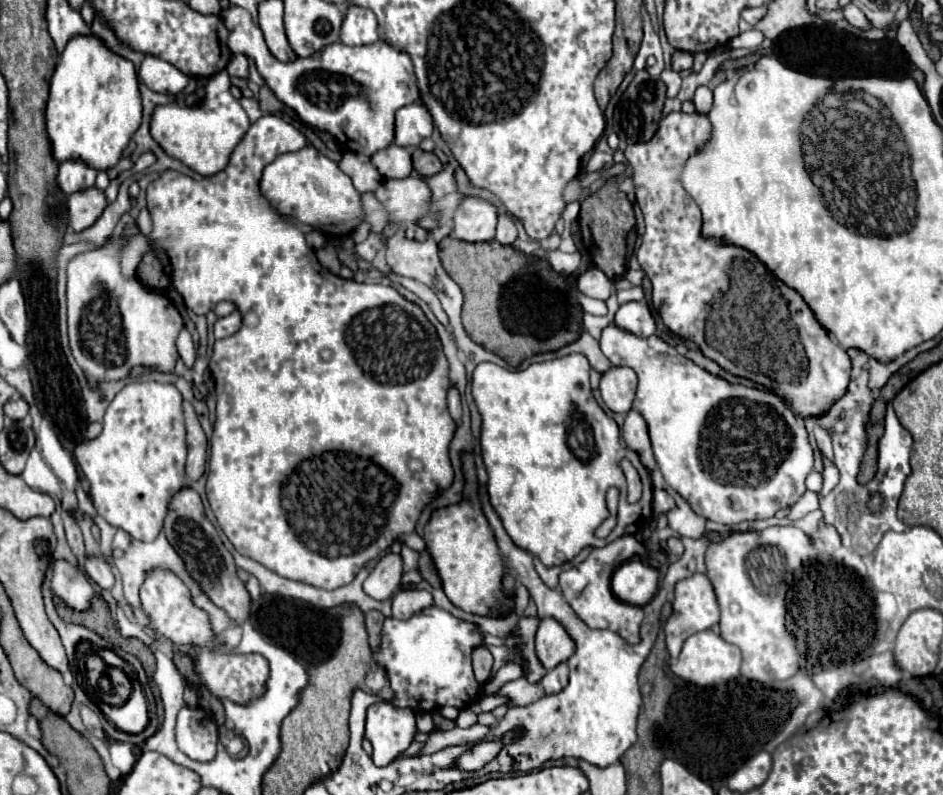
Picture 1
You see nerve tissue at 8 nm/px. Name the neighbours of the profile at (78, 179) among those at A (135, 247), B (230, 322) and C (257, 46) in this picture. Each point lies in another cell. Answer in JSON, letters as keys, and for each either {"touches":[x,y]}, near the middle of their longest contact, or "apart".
{"A":"apart","B":"apart","C":"apart"}

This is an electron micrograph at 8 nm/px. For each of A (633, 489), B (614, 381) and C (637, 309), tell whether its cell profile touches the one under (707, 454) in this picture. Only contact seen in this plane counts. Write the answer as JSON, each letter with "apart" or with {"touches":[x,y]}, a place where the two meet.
{"A":"apart","B":{"touches":[636,376]},"C":{"touches":[631,332]}}

